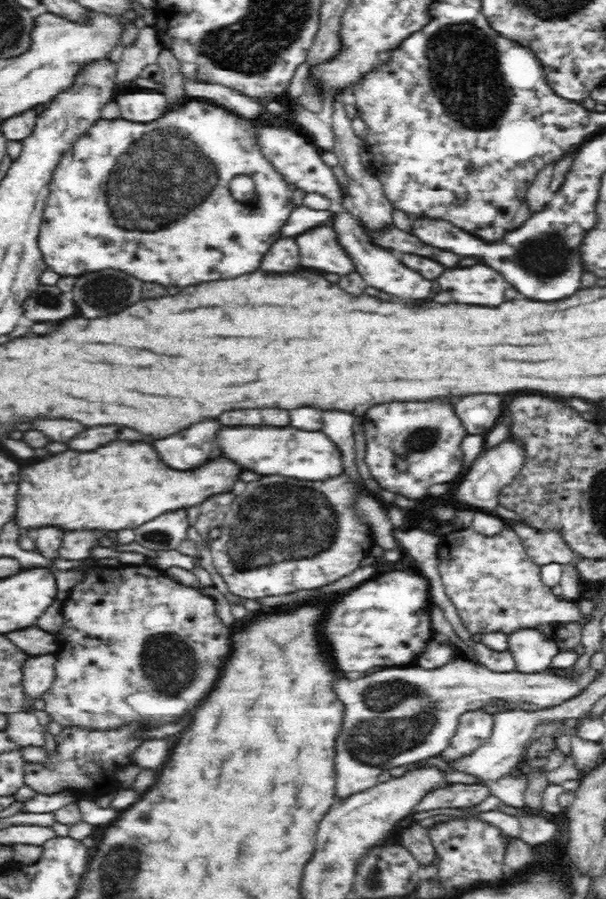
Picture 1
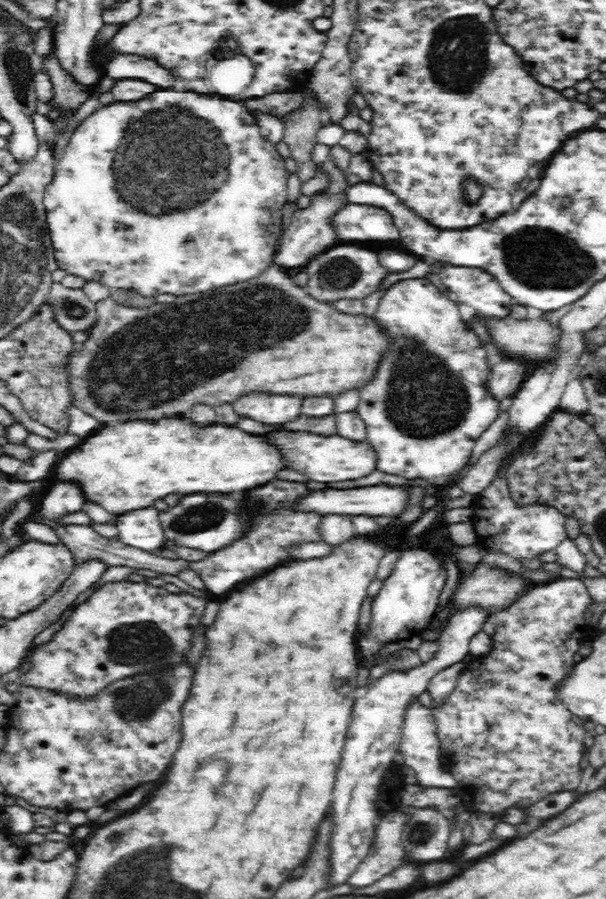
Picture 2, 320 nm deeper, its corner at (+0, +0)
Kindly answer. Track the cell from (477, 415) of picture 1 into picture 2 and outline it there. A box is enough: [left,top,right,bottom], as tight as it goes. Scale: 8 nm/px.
[486,360,524,402]

